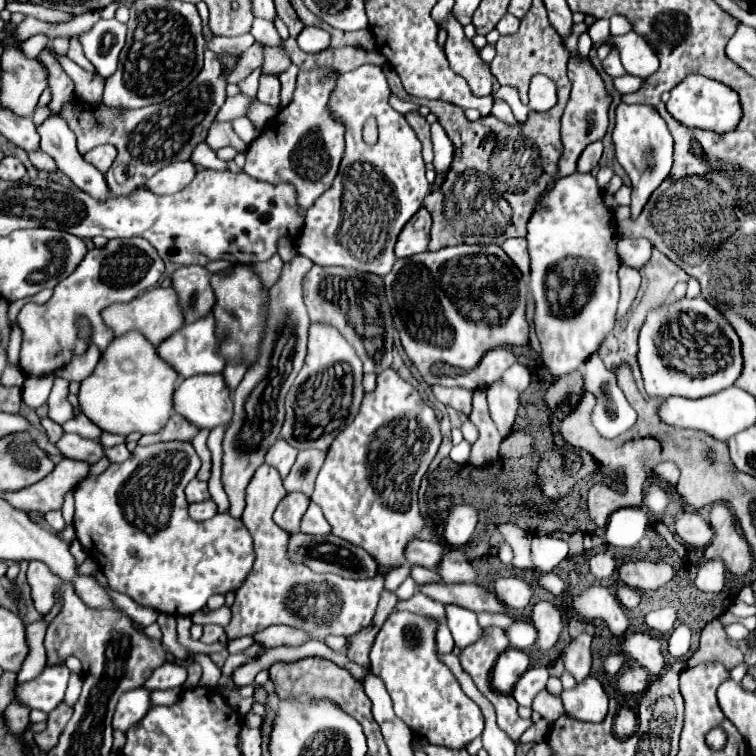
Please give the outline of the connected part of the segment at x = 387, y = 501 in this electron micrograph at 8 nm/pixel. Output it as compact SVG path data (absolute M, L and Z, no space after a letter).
M384 369L376 375L376 389L362 399L360 413L356 419L340 431L336 441L330 445L326 461L316 477L312 501L324 511L326 521L332 527L332 535L348 539L366 549L380 565L404 565L404 549L410 539L424 527L424 519L418 511L418 487L428 465L432 463L442 435L434 411L420 399L418 391L398 377L396 371Z

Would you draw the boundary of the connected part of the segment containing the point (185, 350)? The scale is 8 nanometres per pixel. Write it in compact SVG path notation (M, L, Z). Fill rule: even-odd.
M212 313L206 315L206 319L200 319L196 323L190 323L188 327L178 329L172 337L168 337L164 343L156 347L160 359L164 359L180 377L192 377L200 373L222 373L224 359L216 355L216 347L220 341L216 339L216 321L212 319Z

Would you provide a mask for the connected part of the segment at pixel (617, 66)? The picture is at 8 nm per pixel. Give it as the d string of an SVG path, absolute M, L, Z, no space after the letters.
M612 49L612 53L602 61L604 63L604 69L608 75L612 77L620 77L620 75L626 75L626 69L622 67L620 63L620 55L618 55L618 49Z

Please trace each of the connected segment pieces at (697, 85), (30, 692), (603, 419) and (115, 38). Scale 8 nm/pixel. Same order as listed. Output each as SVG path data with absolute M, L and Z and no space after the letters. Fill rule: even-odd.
M690 75L680 85L676 85L670 91L670 101L666 103L666 107L686 127L710 129L710 131L718 131L718 133L732 131L732 127L736 127L736 123L740 121L740 115L742 115L738 94L734 93L730 87L702 75ZM732 109L736 109L736 115L730 113Z
M66 665L46 667L38 679L16 687L16 699L28 705L30 709L40 709L50 713L64 701L68 677L70 671Z
M592 355L582 367L584 385L596 389L596 405L592 409L592 425L606 439L622 435L636 423L636 413L628 405L622 389L616 383L616 375L606 369L598 355Z
M100 19L90 31L78 35L86 59L96 67L98 75L104 79L116 71L118 55L126 43L126 25L110 19Z

